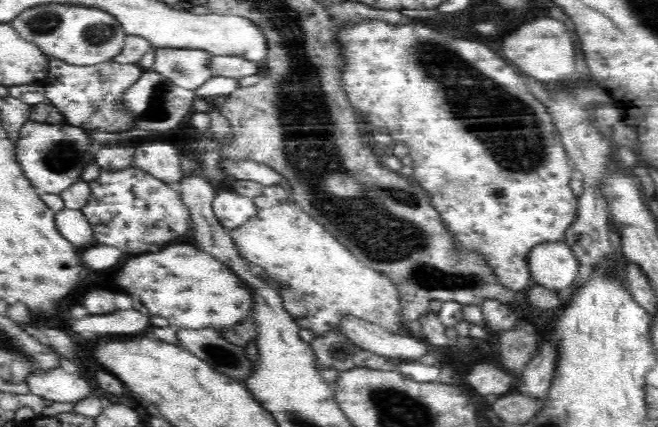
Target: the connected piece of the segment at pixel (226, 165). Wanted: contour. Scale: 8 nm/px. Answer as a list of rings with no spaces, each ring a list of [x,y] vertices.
[[[224,158],[218,164],[226,171],[226,176],[233,176],[236,181],[254,180],[264,186],[285,184],[284,177],[266,164],[252,160],[234,160],[233,158]]]

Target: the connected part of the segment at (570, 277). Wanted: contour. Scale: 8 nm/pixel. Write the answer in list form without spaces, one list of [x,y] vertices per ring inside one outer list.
[[[564,240],[540,244],[528,255],[530,285],[561,290],[579,280],[582,266]]]

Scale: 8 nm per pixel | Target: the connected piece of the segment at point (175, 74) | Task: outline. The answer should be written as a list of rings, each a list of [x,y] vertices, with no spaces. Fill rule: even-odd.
[[[157,48],[151,70],[165,76],[180,88],[194,91],[215,76],[208,67],[208,60],[212,56],[212,53],[202,49]]]

